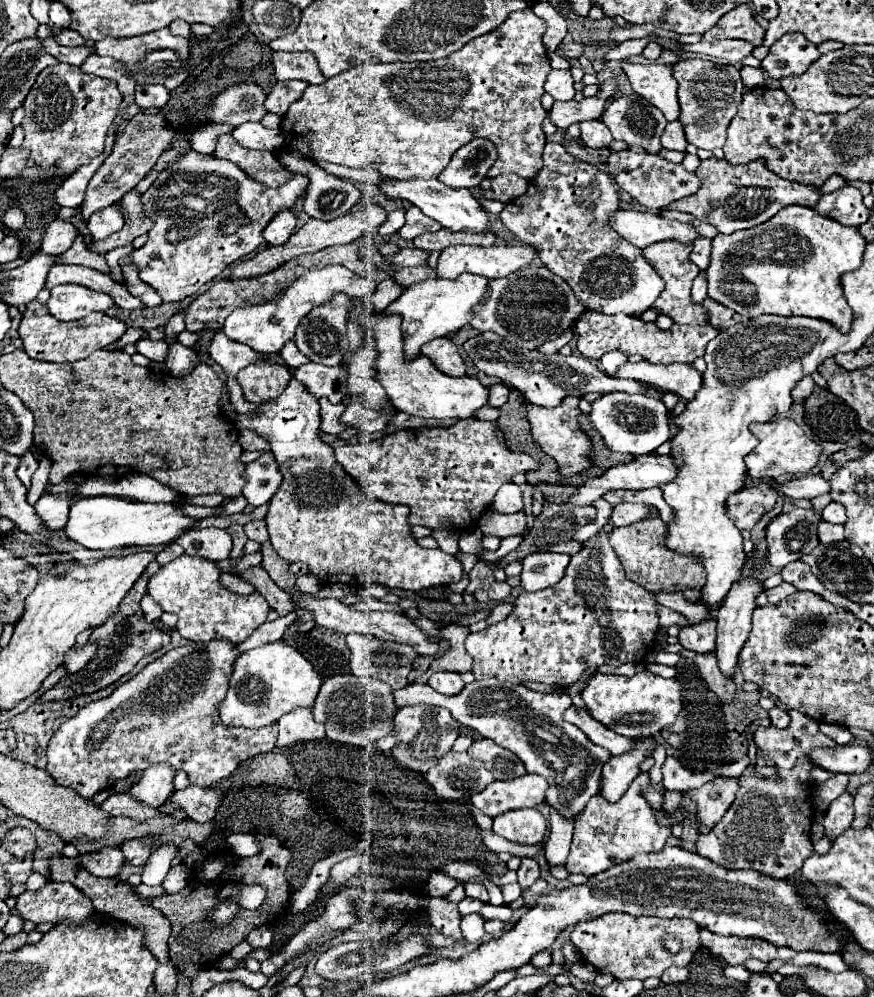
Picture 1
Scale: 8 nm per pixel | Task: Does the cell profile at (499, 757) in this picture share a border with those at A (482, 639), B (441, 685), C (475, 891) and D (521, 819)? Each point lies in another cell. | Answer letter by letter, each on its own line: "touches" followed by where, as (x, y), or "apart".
A: apart
B: apart
C: apart
D: apart

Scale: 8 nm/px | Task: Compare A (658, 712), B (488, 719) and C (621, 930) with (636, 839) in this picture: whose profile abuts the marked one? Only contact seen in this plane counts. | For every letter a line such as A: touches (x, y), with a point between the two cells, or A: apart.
A: apart
B: touches (587, 802)
C: apart

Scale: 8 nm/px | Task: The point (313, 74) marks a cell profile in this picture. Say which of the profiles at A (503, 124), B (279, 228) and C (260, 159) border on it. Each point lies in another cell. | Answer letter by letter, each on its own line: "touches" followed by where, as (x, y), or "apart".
A: touches (318, 83)
B: apart
C: apart

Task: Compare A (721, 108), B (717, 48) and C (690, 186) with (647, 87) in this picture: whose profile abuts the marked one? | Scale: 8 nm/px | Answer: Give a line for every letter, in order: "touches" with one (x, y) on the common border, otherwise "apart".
A: touches (677, 90)
B: apart
C: apart

